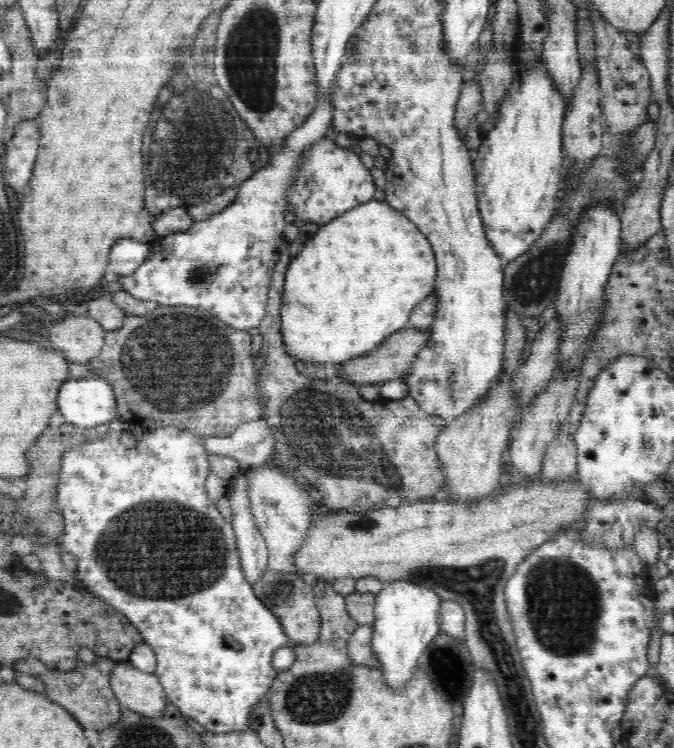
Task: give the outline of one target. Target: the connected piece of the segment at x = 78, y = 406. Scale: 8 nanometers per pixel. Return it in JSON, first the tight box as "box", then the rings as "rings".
{"box":[57,376,119,428],"rings":[[[89,376],[61,383],[57,405],[66,423],[82,428],[108,424],[119,416],[113,388],[102,377]]]}

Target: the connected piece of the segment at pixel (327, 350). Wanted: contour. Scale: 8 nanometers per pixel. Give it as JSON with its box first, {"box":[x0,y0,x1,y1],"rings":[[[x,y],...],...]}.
{"box":[281,199,437,368],"rings":[[[369,199],[360,206],[354,206],[352,210],[346,210],[330,223],[319,226],[318,232],[304,242],[302,250],[294,257],[285,274],[283,303],[281,306],[282,335],[286,343],[287,353],[294,360],[304,360],[310,364],[320,366],[320,368],[332,367],[341,359],[350,359],[358,355],[364,355],[366,351],[372,351],[380,346],[384,339],[395,331],[402,330],[408,324],[412,309],[434,290],[437,277],[437,260],[435,251],[431,247],[431,242],[422,231],[412,223],[406,215],[400,214],[395,207],[390,206],[385,201]]]}

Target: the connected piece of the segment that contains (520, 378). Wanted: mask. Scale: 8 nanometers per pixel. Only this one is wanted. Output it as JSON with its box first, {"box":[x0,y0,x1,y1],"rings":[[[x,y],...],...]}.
{"box":[514,315,561,412],"rings":[[[556,315],[539,330],[530,346],[527,361],[514,376],[514,391],[522,389],[522,412],[558,370],[560,331],[561,320]]]}

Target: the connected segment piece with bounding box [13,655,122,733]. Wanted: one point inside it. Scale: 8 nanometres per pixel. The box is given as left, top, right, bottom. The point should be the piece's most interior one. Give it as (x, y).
(85, 691)

